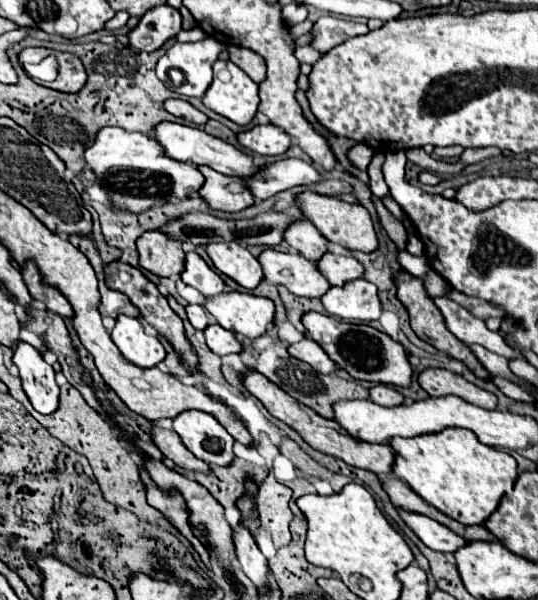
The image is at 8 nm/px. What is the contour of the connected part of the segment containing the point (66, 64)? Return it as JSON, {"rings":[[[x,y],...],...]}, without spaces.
{"rings":[[[57,51],[55,55],[59,61],[59,75],[47,87],[61,91],[61,93],[77,93],[87,81],[87,73],[85,73],[81,59],[73,53],[59,53]]]}

